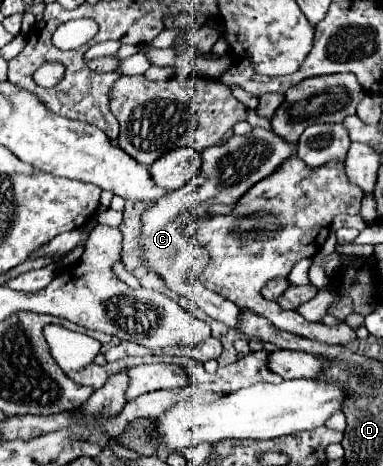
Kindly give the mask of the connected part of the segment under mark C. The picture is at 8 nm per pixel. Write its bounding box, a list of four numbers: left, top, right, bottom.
[141,128,295,328]

